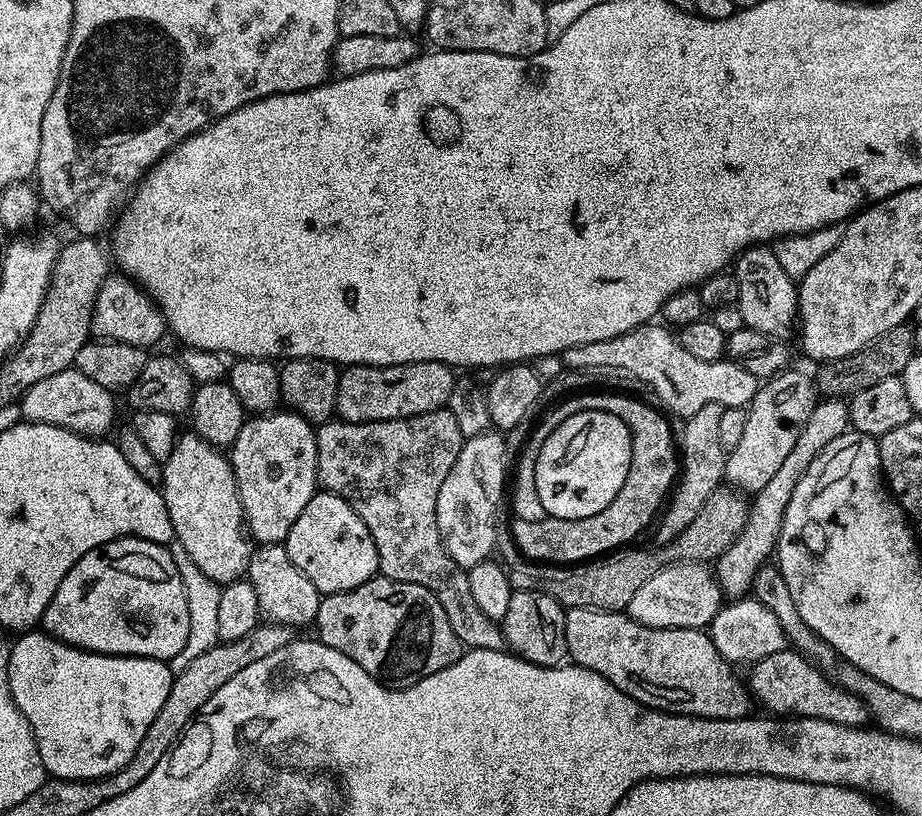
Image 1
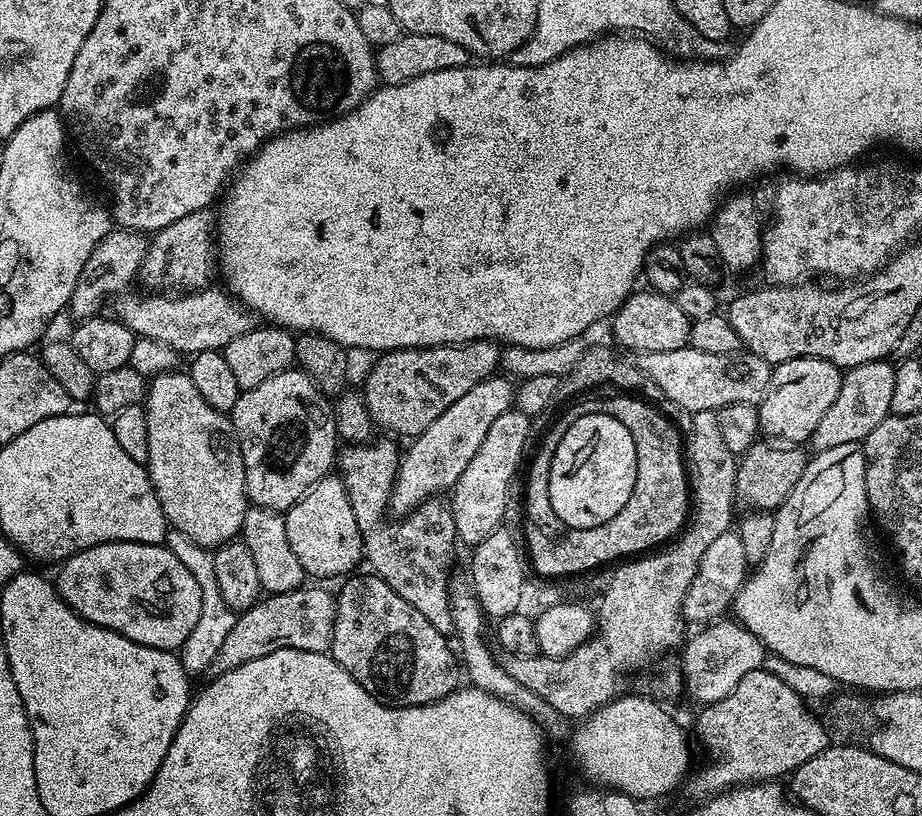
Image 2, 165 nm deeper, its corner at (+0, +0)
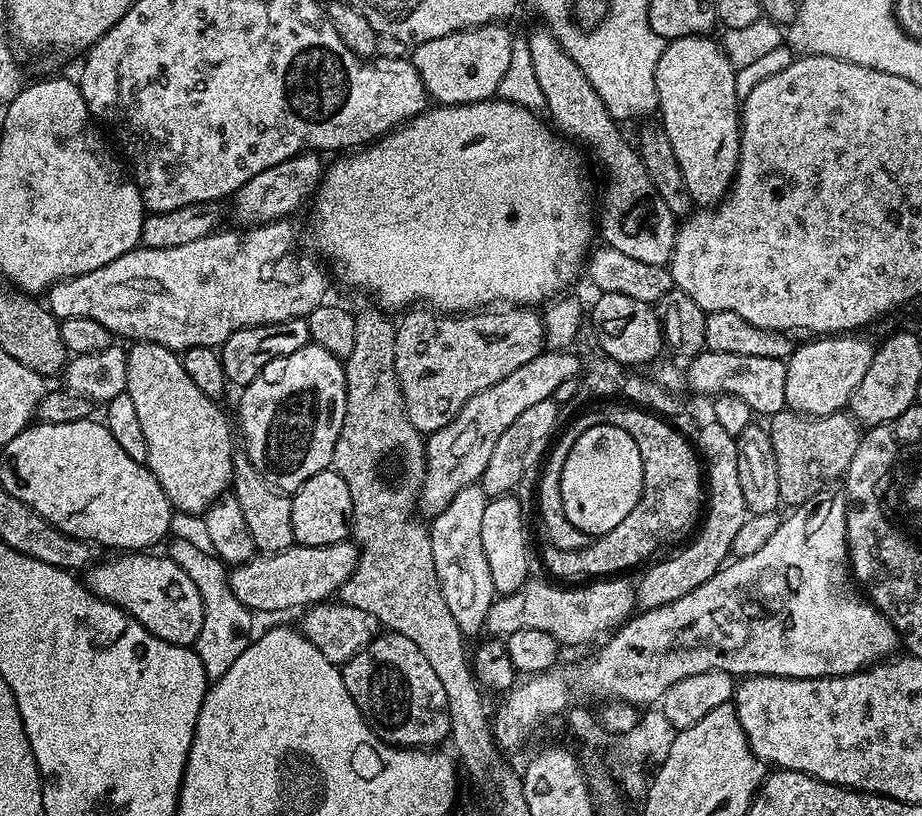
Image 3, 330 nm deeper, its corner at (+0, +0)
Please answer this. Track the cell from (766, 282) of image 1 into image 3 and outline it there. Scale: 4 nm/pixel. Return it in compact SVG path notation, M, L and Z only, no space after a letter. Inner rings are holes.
M705 34L667 41L654 74L660 103L658 123L674 146L678 170L686 178L686 190L696 206L715 206L727 197L740 161L742 96L736 93L738 72L712 38Z

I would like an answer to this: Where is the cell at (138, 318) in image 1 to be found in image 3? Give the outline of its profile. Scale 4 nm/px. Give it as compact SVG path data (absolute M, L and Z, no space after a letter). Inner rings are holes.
M309 150L300 152L294 158L286 158L286 162L278 162L278 166L270 166L270 170L262 170L262 174L254 174L254 178L239 188L234 197L236 220L240 223L237 225L269 224L291 217L291 212L320 187L326 167L325 161L320 160L323 159Z

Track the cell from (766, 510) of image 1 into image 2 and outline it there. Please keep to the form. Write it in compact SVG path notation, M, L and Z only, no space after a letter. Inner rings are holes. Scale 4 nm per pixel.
M887 359L866 362L847 369L840 377L840 393L834 398L830 410L822 414L810 441L813 453L834 450L834 446L860 444L891 413L890 397L894 392L895 367Z

